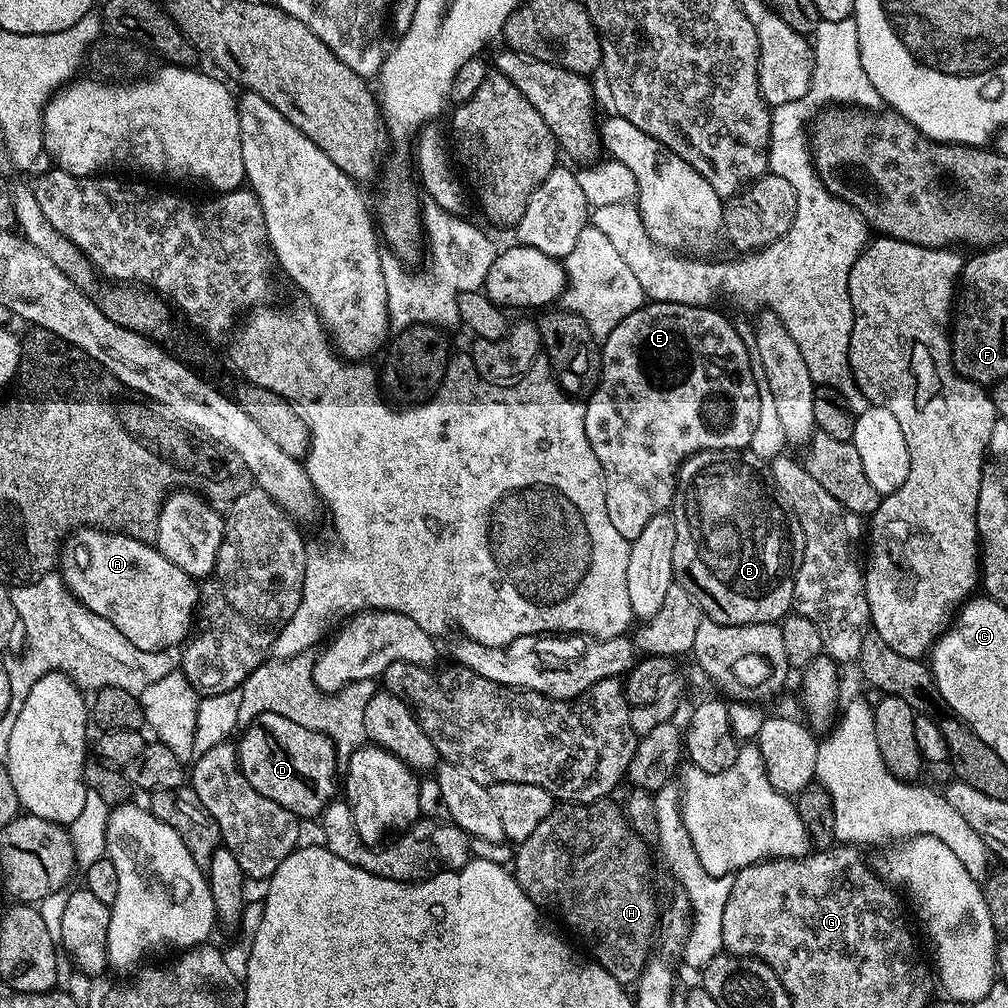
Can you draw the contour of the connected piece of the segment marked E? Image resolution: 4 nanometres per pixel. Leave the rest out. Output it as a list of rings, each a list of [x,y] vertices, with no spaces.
[[[646,302],[638,310],[634,310],[634,314],[630,314],[626,318],[622,318],[622,322],[618,322],[618,326],[607,332],[603,337],[602,347],[600,349],[600,383],[597,384],[596,389],[591,396],[587,397],[584,405],[584,425],[586,426],[586,438],[590,438],[590,446],[594,450],[594,454],[598,458],[598,462],[602,466],[602,474],[604,475],[604,489],[606,490],[606,514],[610,514],[610,523],[614,525],[614,530],[618,530],[618,534],[622,534],[622,538],[626,538],[629,542],[636,540],[638,534],[642,534],[642,530],[646,530],[646,526],[650,522],[650,518],[655,516],[663,516],[673,507],[674,499],[672,495],[677,495],[678,480],[676,484],[676,470],[680,463],[683,462],[687,456],[692,456],[695,452],[704,452],[709,448],[709,453],[715,454],[717,452],[727,452],[729,450],[744,450],[749,447],[751,438],[753,437],[754,428],[757,425],[759,414],[759,390],[755,382],[754,370],[751,369],[750,354],[747,353],[747,348],[743,344],[740,337],[737,325],[732,325],[726,317],[720,312],[715,312],[712,306],[701,306],[698,304],[675,304],[674,302]]]

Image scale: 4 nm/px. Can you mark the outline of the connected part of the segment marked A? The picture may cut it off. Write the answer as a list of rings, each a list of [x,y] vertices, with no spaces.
[[[87,526],[79,529],[75,533],[74,539],[81,544],[82,547],[88,548],[88,561],[84,564],[84,569],[75,576],[74,573],[63,573],[62,579],[64,583],[70,586],[70,591],[81,604],[85,604],[87,608],[94,614],[104,616],[119,630],[122,634],[126,634],[126,638],[130,638],[130,642],[134,642],[134,646],[138,646],[138,650],[150,650],[151,652],[159,652],[161,650],[172,650],[177,646],[183,645],[187,641],[190,633],[194,628],[194,613],[198,607],[198,601],[202,595],[201,589],[196,589],[197,581],[190,574],[186,574],[182,570],[178,570],[178,566],[174,566],[174,562],[170,562],[170,558],[166,558],[151,543],[135,540],[129,536],[122,536],[119,532],[106,532],[99,528],[89,528]]]

